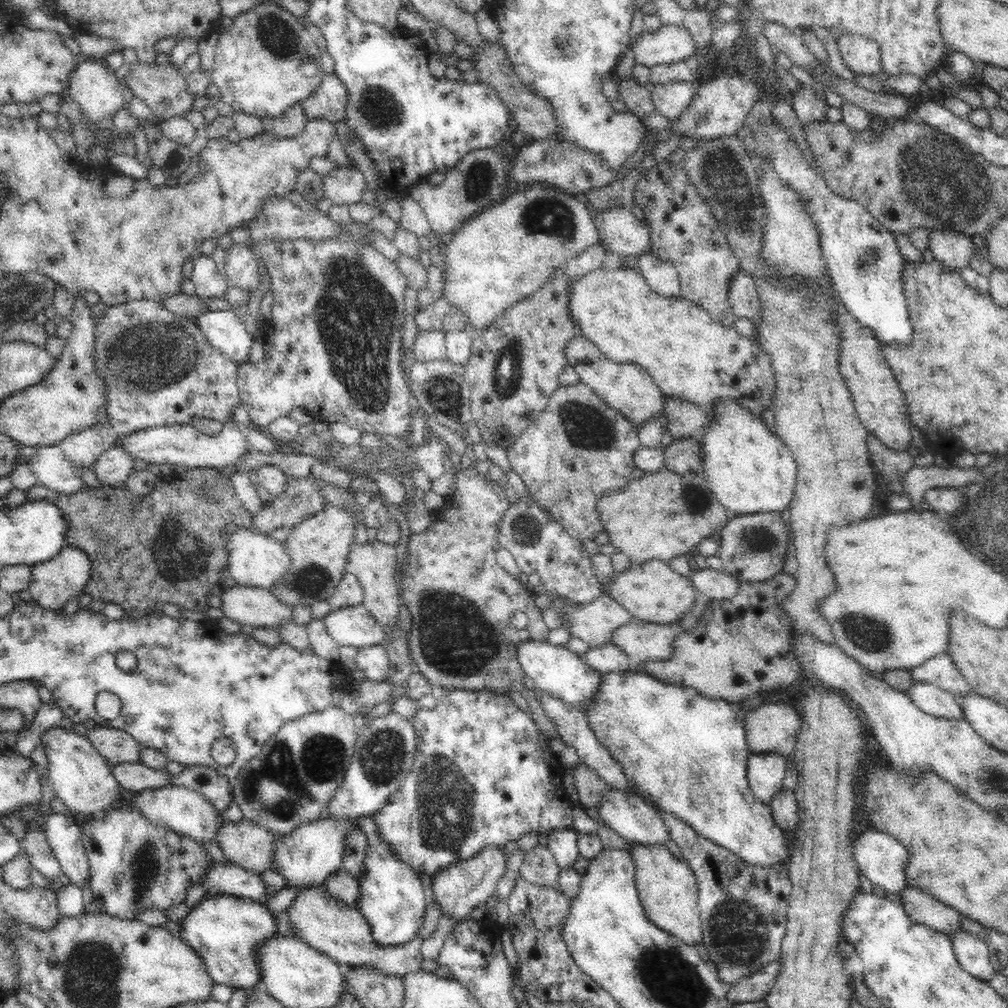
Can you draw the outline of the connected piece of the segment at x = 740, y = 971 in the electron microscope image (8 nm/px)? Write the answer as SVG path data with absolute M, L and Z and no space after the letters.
M642 795L642 798L662 815L668 833L680 847L682 858L696 875L701 943L707 950L709 962L717 970L718 978L732 985L778 959L788 920L791 889L789 862L778 862L768 867L744 862L732 850L704 838L680 818L660 811L658 803L654 803L649 795Z

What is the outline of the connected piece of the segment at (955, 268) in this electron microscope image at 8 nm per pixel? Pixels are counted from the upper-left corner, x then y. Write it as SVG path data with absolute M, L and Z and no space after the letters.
M944 229L927 230L929 245L934 258L946 265L950 272L960 273L961 268L969 266L972 254L976 250L971 237L958 231Z

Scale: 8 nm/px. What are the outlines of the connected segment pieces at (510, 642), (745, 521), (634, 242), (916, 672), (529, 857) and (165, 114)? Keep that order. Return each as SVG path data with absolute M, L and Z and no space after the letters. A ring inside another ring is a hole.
M448 463L447 467L448 472L454 474L454 489L452 492L448 492L448 494L443 496L444 505L441 510L432 513L432 524L428 526L428 530L426 530L426 532L420 532L420 534L410 534L408 538L408 562L406 562L406 568L404 568L402 576L398 578L402 605L406 606L410 611L410 616L412 616L409 640L411 659L416 672L422 674L426 680L430 680L430 682L428 682L430 685L448 688L448 691L470 690L476 692L489 690L494 694L504 694L504 692L508 692L508 690L518 690L518 692L520 692L520 690L524 688L524 685L527 685L529 682L518 661L518 645L524 641L546 640L548 632L550 631L548 630L550 625L546 626L546 622L542 619L542 612L535 604L535 596L533 596L531 592L528 592L524 584L516 580L515 576L505 572L496 564L496 560L494 560L494 552L501 548L500 543L498 543L498 536L500 536L501 533L502 519L510 506L510 502L506 497L506 491L504 491L502 485L490 480L487 475L482 475L482 473L478 472L475 464L459 471L456 471L456 468L452 468ZM516 612L524 612L524 614L526 614L526 618L528 618L526 628L518 629L512 624L512 616L514 616Z
M766 511L731 516L717 536L723 571L738 581L746 582L760 582L782 573L789 547L789 536L790 530L781 513Z
M618 207L606 209L601 213L592 212L591 217L599 236L599 243L604 243L609 253L623 258L649 252L649 226L646 220L638 219L630 208Z
M947 654L934 656L934 658L926 660L921 666L910 669L909 672L914 681L936 685L958 698L972 693L971 686L962 677L960 671L956 669L954 661Z
M538 844L525 851L519 872L524 879L534 885L556 888L560 869L548 847Z
M136 62L132 70L126 74L126 86L132 91L134 98L142 100L158 120L176 116L184 117L190 110L197 96L190 92L185 74L169 62L160 64L143 64Z

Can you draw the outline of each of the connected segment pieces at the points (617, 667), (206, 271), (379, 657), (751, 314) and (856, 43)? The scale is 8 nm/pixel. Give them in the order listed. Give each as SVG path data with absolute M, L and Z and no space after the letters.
M613 642L590 649L580 656L589 668L602 675L612 672L628 672L633 669L634 664L633 660Z
M201 255L193 260L192 276L189 279L194 283L196 294L203 300L224 298L230 285L218 271L218 264L208 255Z
M382 643L358 649L356 663L361 672L358 679L383 681L389 678L390 660Z
M738 270L729 282L729 303L737 318L747 318L758 324L761 306L755 277Z
M843 34L837 43L842 62L854 75L882 72L882 50L876 41L860 35Z

